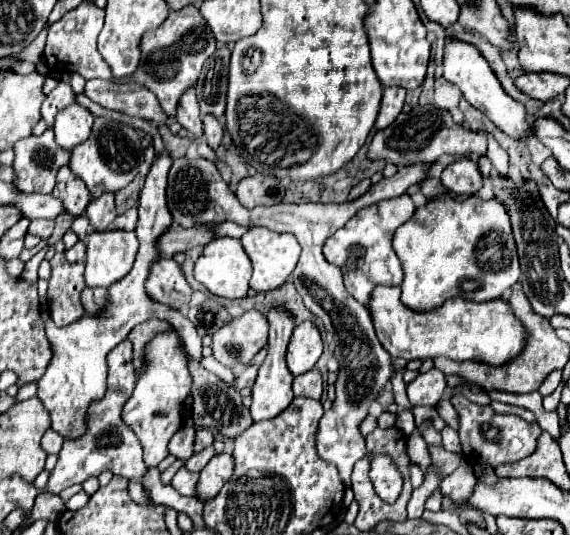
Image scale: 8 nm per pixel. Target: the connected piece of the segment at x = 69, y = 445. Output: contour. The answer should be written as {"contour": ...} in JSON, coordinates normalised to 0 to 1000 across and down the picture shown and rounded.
{"contour":[[[212,637],[191,664],[191,708],[188,708],[188,735],[181,746],[163,750],[153,764],[149,783],[149,809],[139,817],[118,817],[111,828],[111,839],[104,847],[104,862],[96,877],[89,880],[89,895],[82,903],[82,918],[104,921],[114,910],[125,910],[132,903],[146,903],[156,892],[170,892],[177,880],[195,877],[202,888],[216,888],[223,895],[240,899],[247,884],[254,884],[258,869],[251,865],[247,850],[247,828],[237,813],[237,806],[216,787],[212,768],[219,750],[230,742],[230,731],[237,723],[237,686],[233,686],[233,660],[230,660],[230,637]]]}

